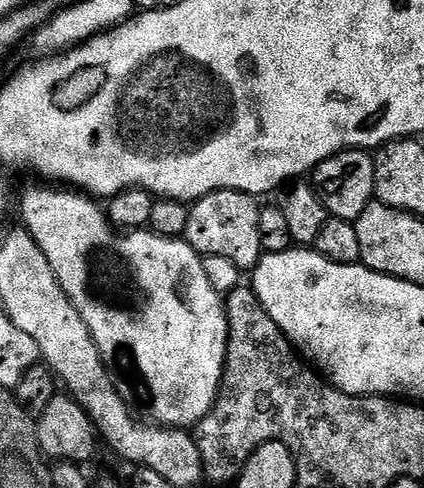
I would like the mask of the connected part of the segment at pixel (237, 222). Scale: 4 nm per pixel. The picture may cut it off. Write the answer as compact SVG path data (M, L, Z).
M218 190L206 194L189 207L190 222L186 222L183 239L201 257L227 258L241 270L251 270L262 255L262 241L258 235L258 214L261 207L261 201L248 192Z

